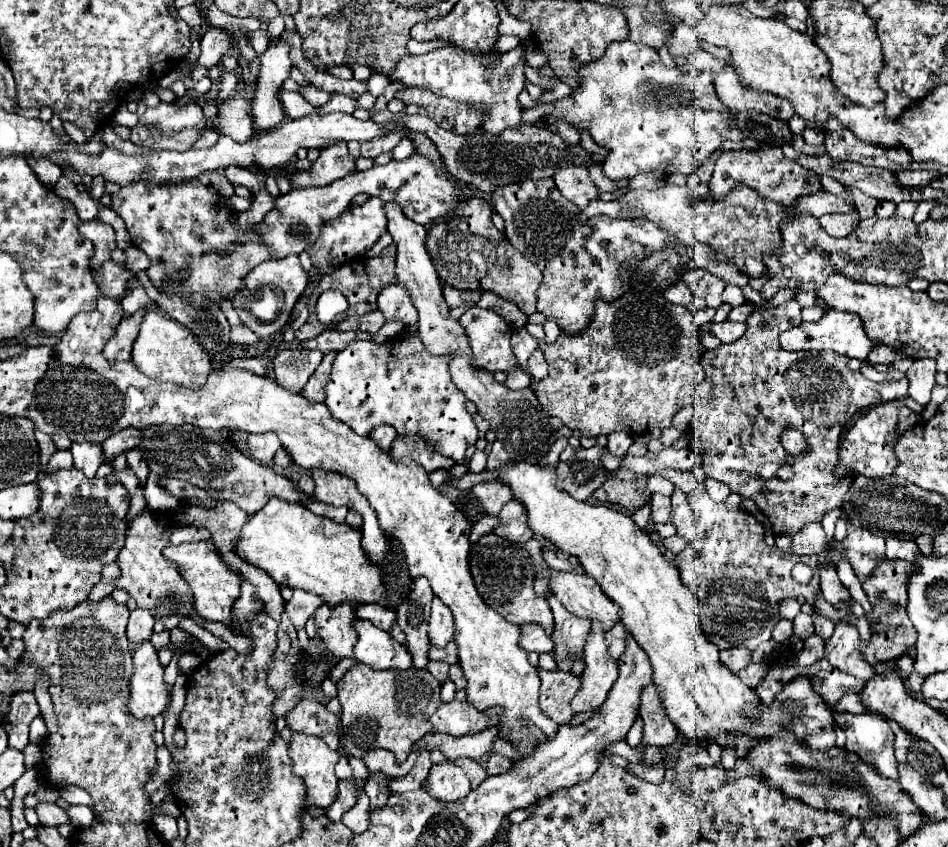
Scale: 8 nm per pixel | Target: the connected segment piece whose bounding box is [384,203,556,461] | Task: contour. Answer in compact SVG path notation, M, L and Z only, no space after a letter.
M384 203L384 213L388 217L388 233L398 245L396 277L400 285L408 291L412 305L418 311L418 337L422 339L426 351L430 355L452 357L452 361L448 363L452 381L466 395L466 399L470 399L476 405L478 415L482 415L490 423L490 429L496 433L496 439L502 441L512 461L520 461L520 459L536 461L544 457L552 447L552 443L556 441L556 437L554 437L554 429L548 423L548 415L540 409L540 403L536 401L534 391L528 387L522 391L512 391L506 385L498 383L490 371L476 367L472 363L472 349L470 349L468 337L464 335L464 327L458 323L458 319L450 317L450 307L442 297L440 279L436 277L434 265L428 257L428 251L424 249L426 227L408 219L402 213L402 207L396 203Z

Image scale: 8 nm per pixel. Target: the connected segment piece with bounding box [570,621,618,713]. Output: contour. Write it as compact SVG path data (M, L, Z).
M596 621L592 623L584 647L584 659L586 659L586 669L580 677L582 685L570 705L574 713L586 713L598 709L606 701L606 695L618 677L618 665L608 657L604 631L600 629L600 625L596 625Z

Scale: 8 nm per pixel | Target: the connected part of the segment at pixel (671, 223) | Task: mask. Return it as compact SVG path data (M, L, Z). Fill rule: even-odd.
M664 185L660 189L654 189L654 191L630 191L628 195L624 195L622 199L618 201L610 201L610 203L604 203L604 201L592 201L582 213L580 217L584 217L584 221L596 217L596 215L608 215L608 217L624 217L628 219L626 215L626 207L638 207L642 209L646 215L646 219L654 221L660 229L672 233L676 237L676 243L680 245L696 245L696 243L706 243L710 245L712 249L718 251L718 259L720 261L732 261L742 273L748 273L748 277L760 277L762 271L764 271L764 261L762 261L762 253L772 253L776 249L776 245L780 245L780 221L784 221L786 211L782 209L782 205L774 203L774 201L766 201L764 197L760 197L754 189L746 187L746 185L736 185L728 197L720 199L720 201L710 201L710 199L698 199L692 195L692 189L690 187L678 187L678 185Z

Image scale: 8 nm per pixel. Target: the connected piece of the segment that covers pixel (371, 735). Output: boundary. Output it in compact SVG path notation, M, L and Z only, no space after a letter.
M356 663L342 677L338 687L338 699L342 703L342 727L344 743L340 753L362 757L372 749L388 749L402 763L414 741L432 731L430 717L442 705L442 683L428 669L388 669L376 671L364 663Z

